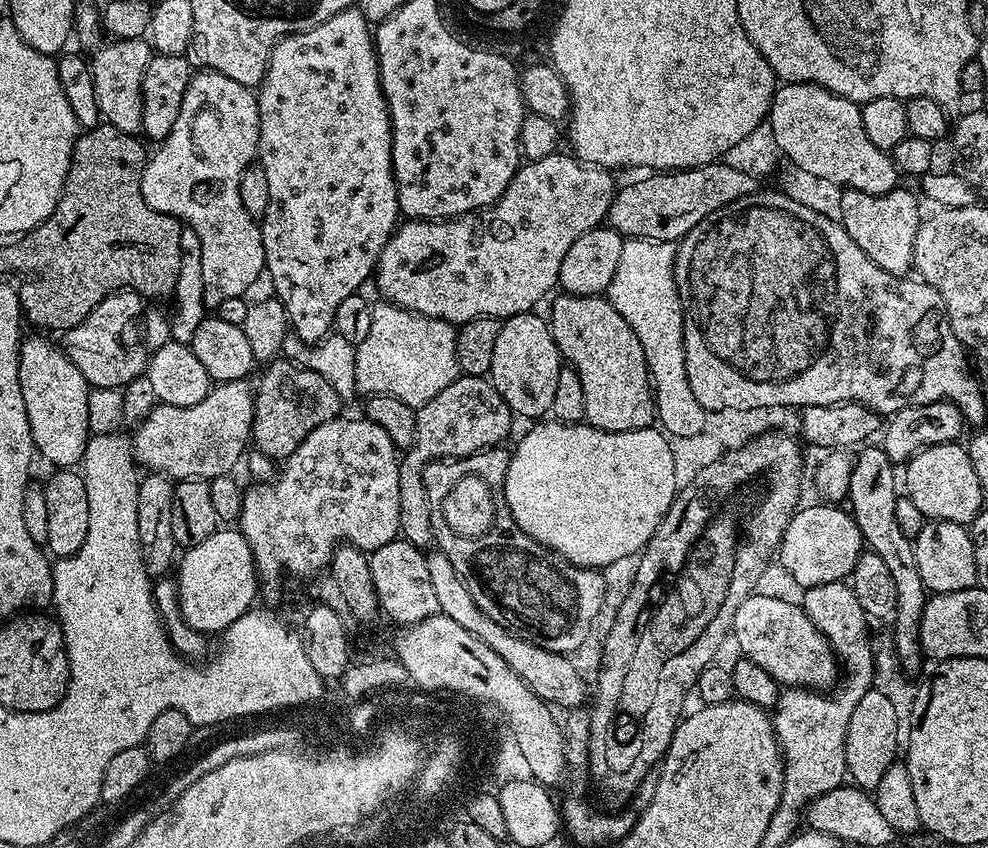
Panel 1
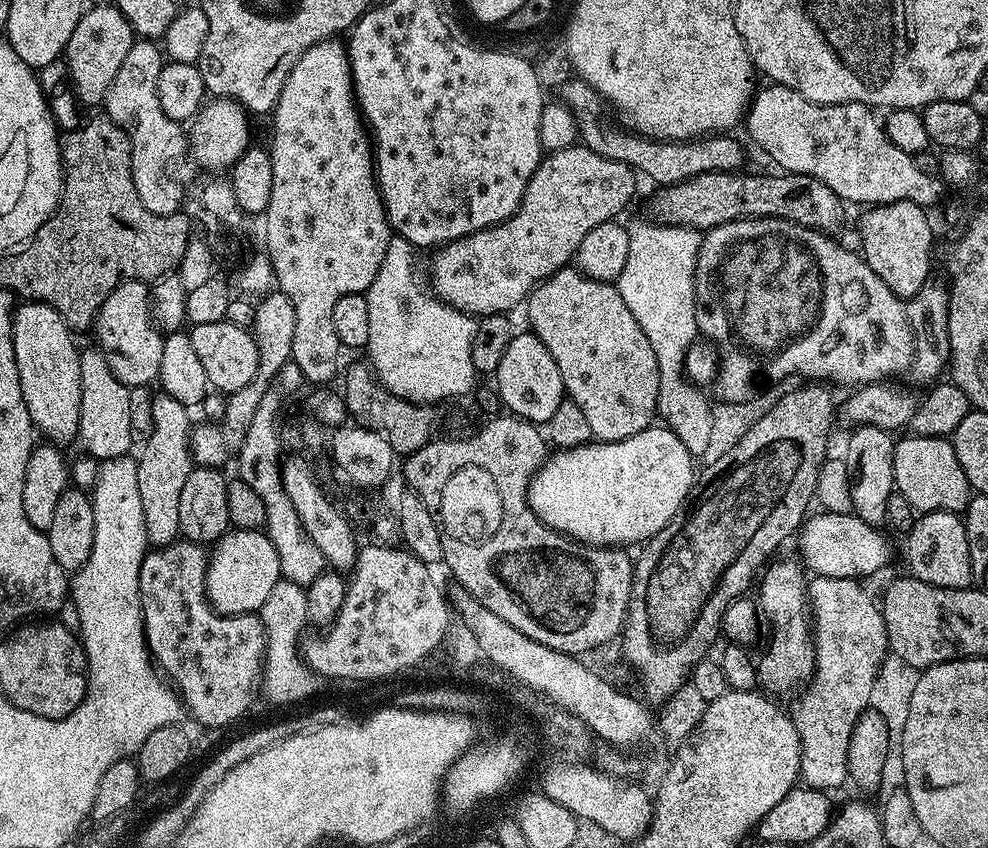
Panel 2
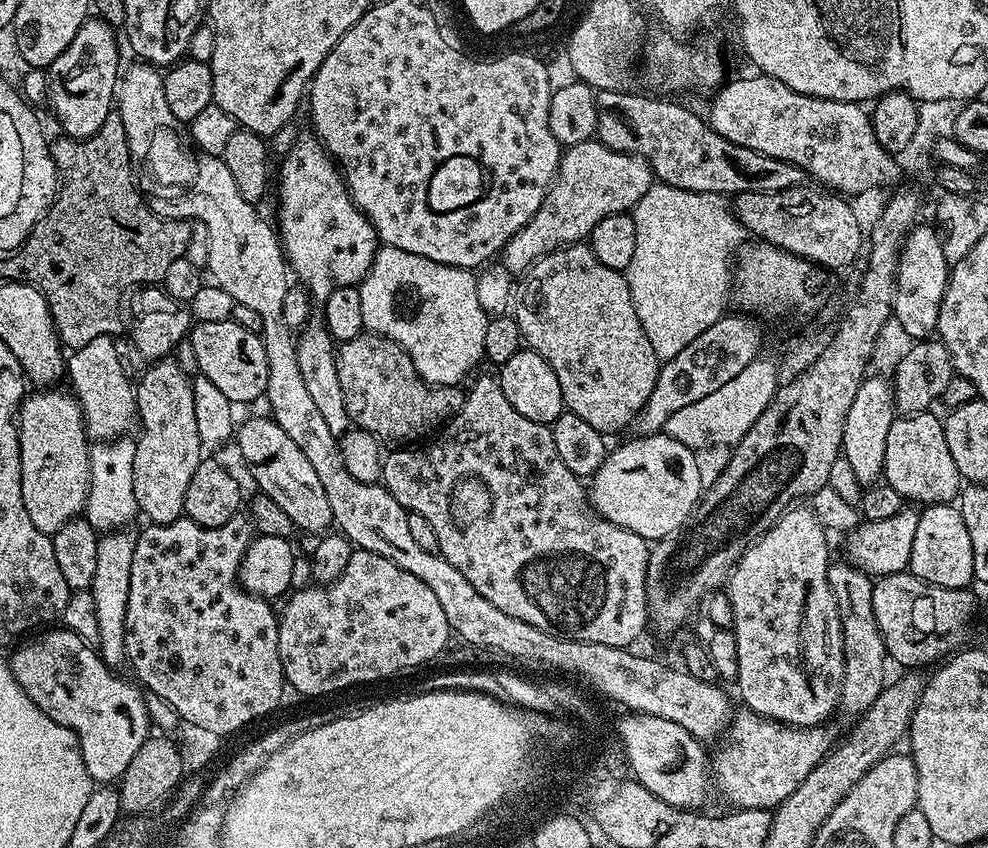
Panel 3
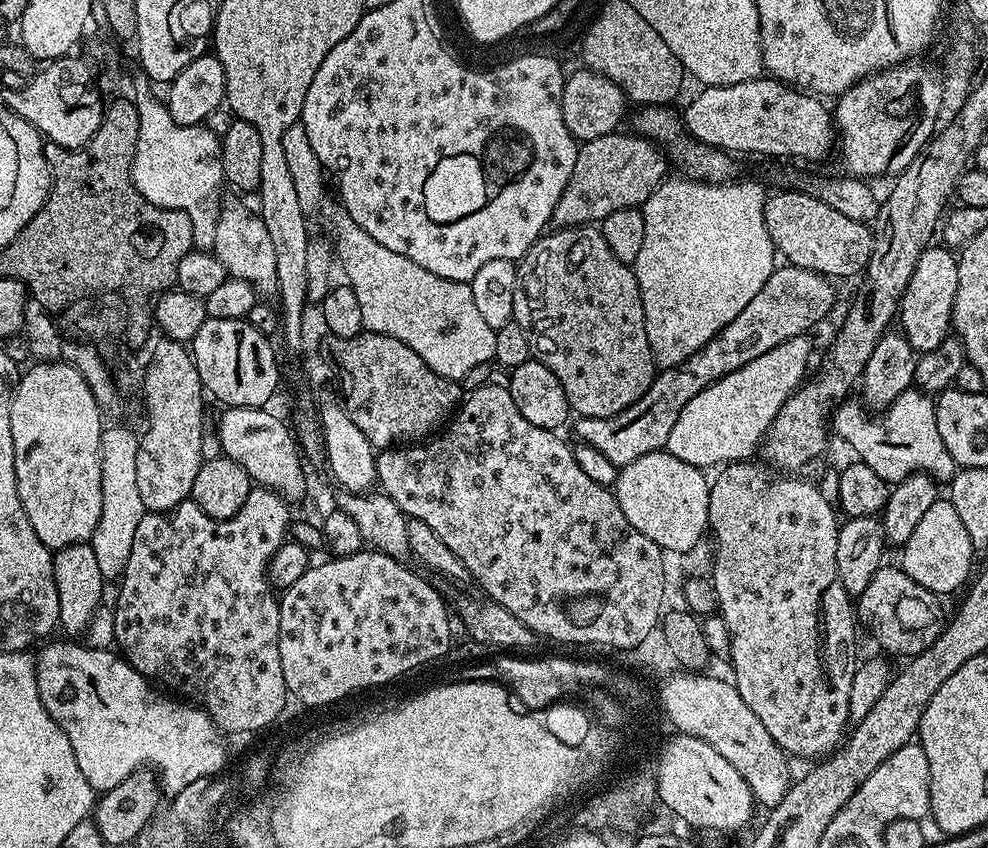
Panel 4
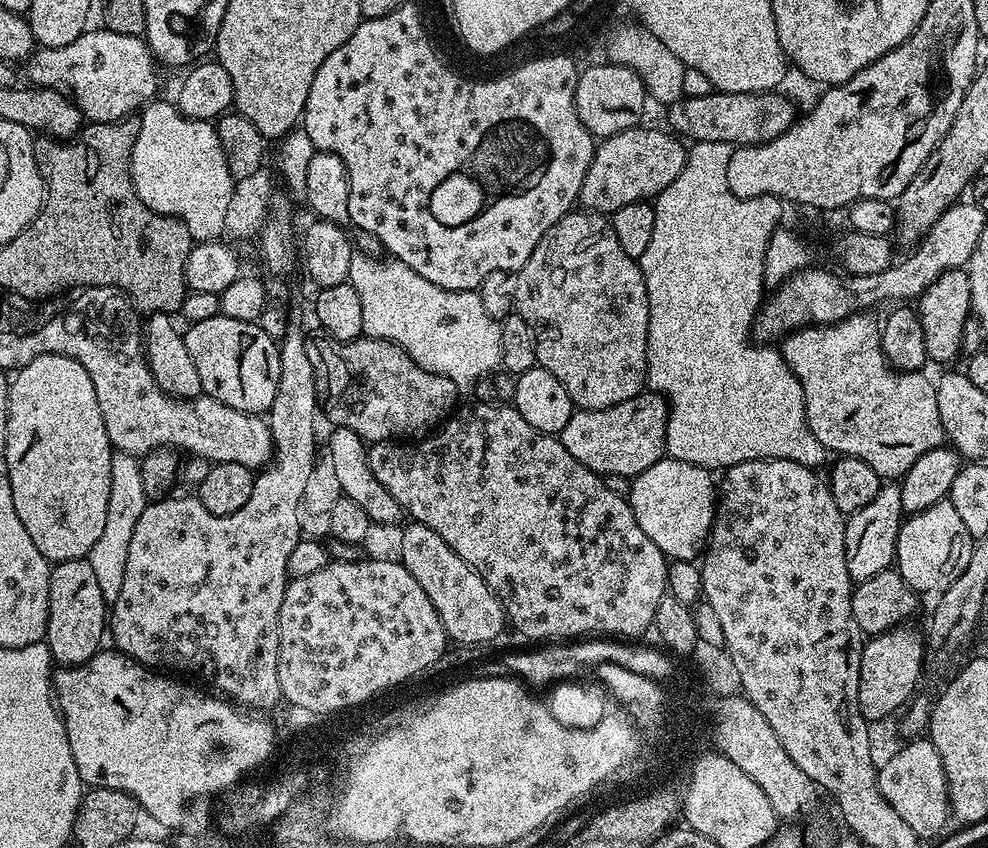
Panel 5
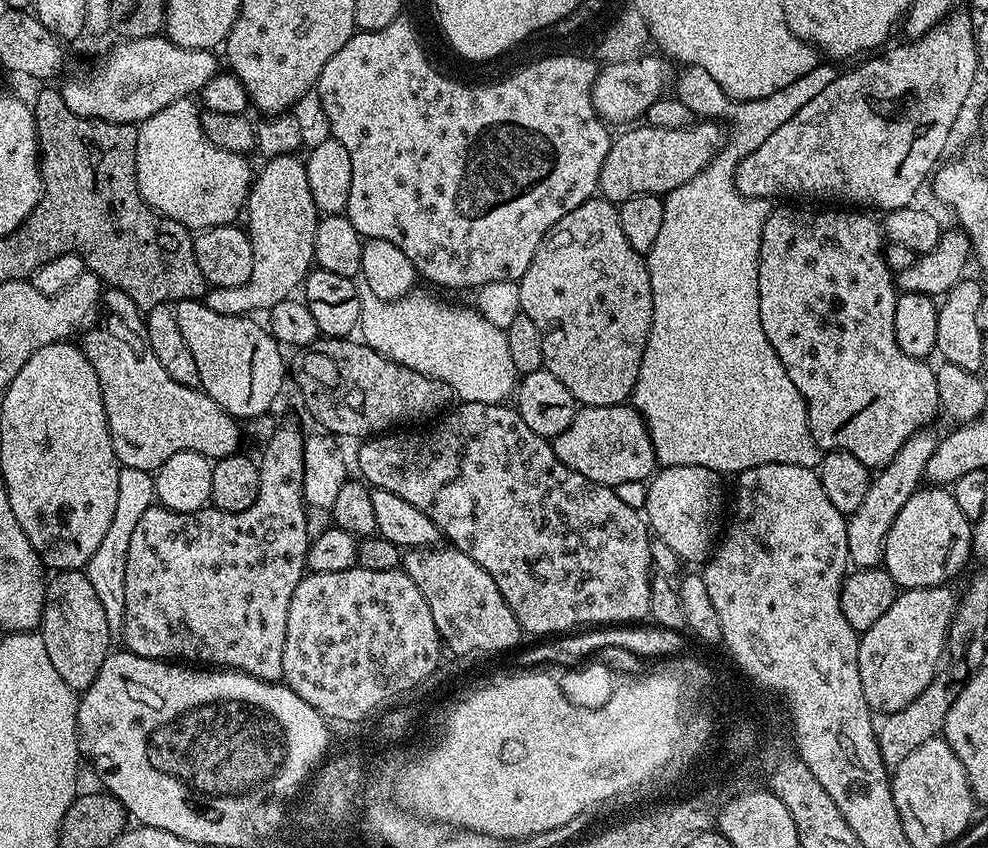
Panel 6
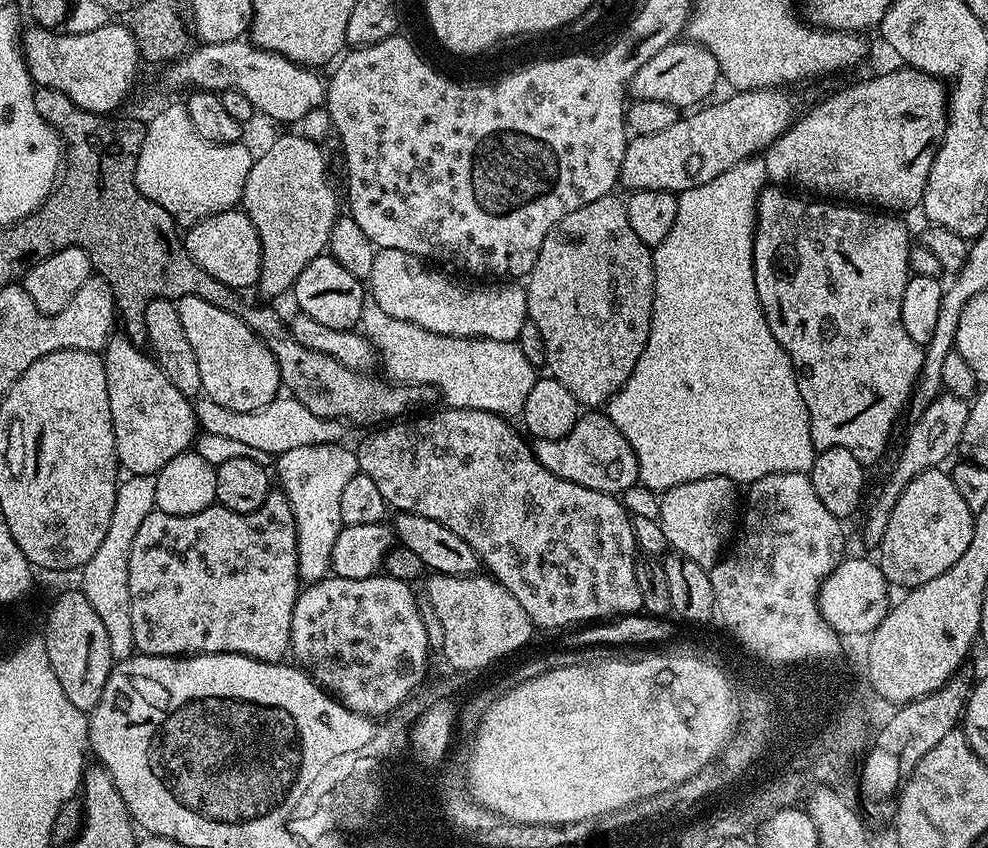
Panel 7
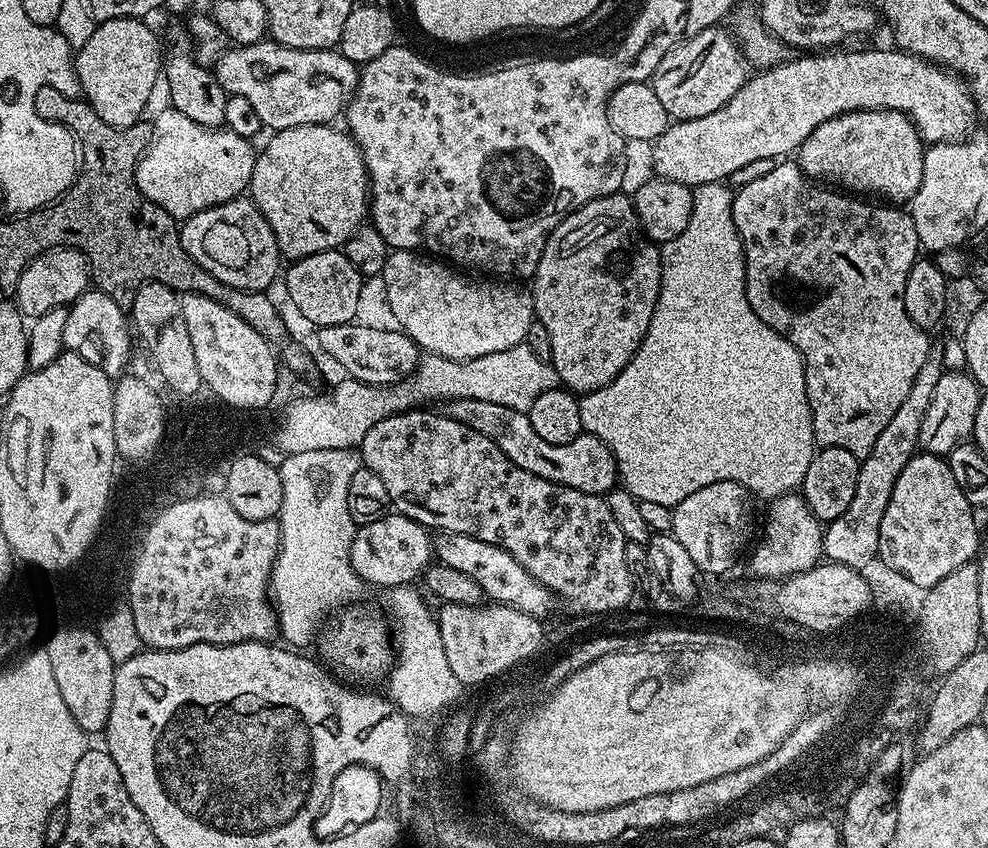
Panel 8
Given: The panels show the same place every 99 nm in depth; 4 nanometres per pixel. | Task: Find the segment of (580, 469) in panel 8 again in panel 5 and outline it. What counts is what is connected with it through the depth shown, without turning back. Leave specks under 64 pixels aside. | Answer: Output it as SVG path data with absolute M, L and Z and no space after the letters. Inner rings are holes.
M645 390L640 395L630 398L626 402L618 402L618 406L610 406L606 410L586 410L585 408L573 411L570 422L558 433L558 439L582 466L586 466L592 472L601 477L610 474L622 474L634 478L642 474L642 470L650 470L654 462L665 459L668 443L668 409L670 405L659 392Z

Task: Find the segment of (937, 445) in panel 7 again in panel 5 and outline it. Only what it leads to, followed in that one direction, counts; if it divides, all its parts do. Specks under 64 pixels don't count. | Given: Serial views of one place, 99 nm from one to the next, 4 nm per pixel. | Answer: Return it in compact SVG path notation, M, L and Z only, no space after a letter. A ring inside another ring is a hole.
M896 482L881 483L874 502L862 506L862 510L851 513L845 519L846 570L849 580L869 580L874 578L874 574L882 574L893 567L900 525L905 515L900 489L901 485Z

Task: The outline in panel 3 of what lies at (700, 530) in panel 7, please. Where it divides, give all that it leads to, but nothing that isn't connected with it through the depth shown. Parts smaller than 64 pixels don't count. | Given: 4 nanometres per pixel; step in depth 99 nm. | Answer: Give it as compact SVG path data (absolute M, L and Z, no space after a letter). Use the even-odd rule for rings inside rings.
M666 434L636 436L631 439L621 448L613 447L596 475L591 477L590 503L604 519L638 534L644 540L660 542L663 541L660 540L663 536L678 531L680 527L683 529L689 523L688 515L695 510L696 504L698 508L701 503L702 487L700 488L700 464L696 461L697 453Z

